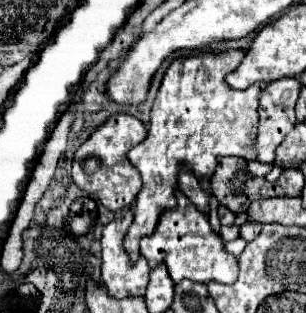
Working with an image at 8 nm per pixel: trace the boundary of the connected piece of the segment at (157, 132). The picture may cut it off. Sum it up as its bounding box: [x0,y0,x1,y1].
[124,50,266,256]

